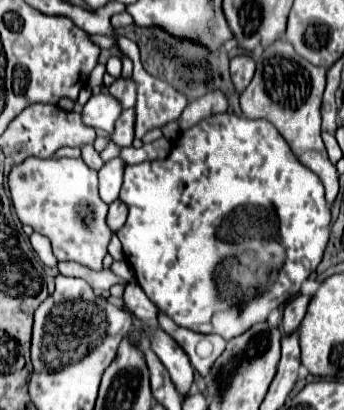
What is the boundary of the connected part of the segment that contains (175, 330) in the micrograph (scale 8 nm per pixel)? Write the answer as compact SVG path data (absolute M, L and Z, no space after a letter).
M159 311L157 325L179 343L179 347L189 355L191 365L201 377L209 373L211 365L217 361L217 357L223 353L227 345L227 341L219 335L201 335L175 325L175 321L171 321L163 311Z

